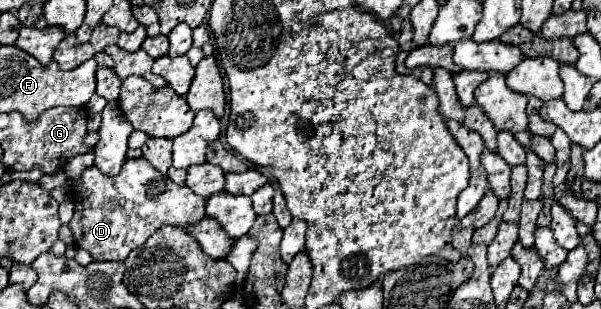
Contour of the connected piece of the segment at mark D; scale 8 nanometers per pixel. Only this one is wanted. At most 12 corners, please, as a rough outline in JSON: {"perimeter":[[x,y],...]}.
{"perimeter":[[144,157],[70,187],[76,247],[124,261],[204,205]]}

